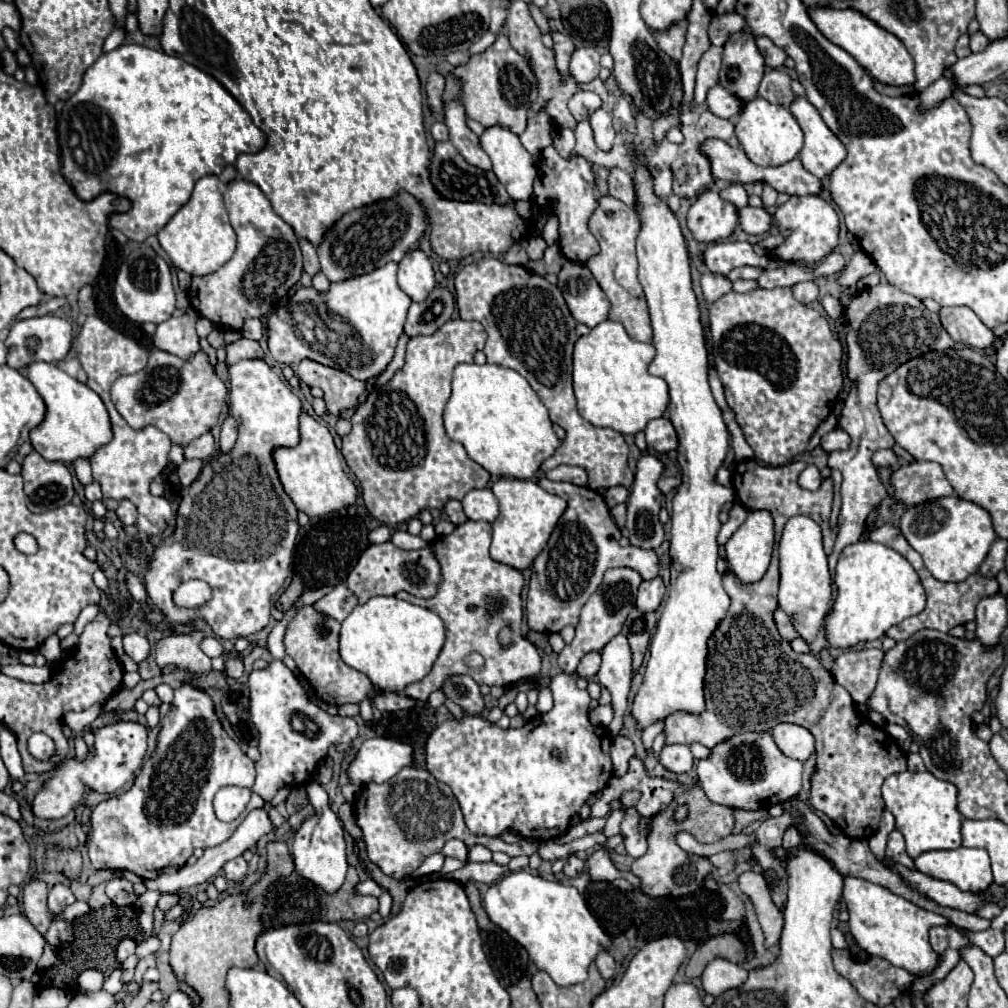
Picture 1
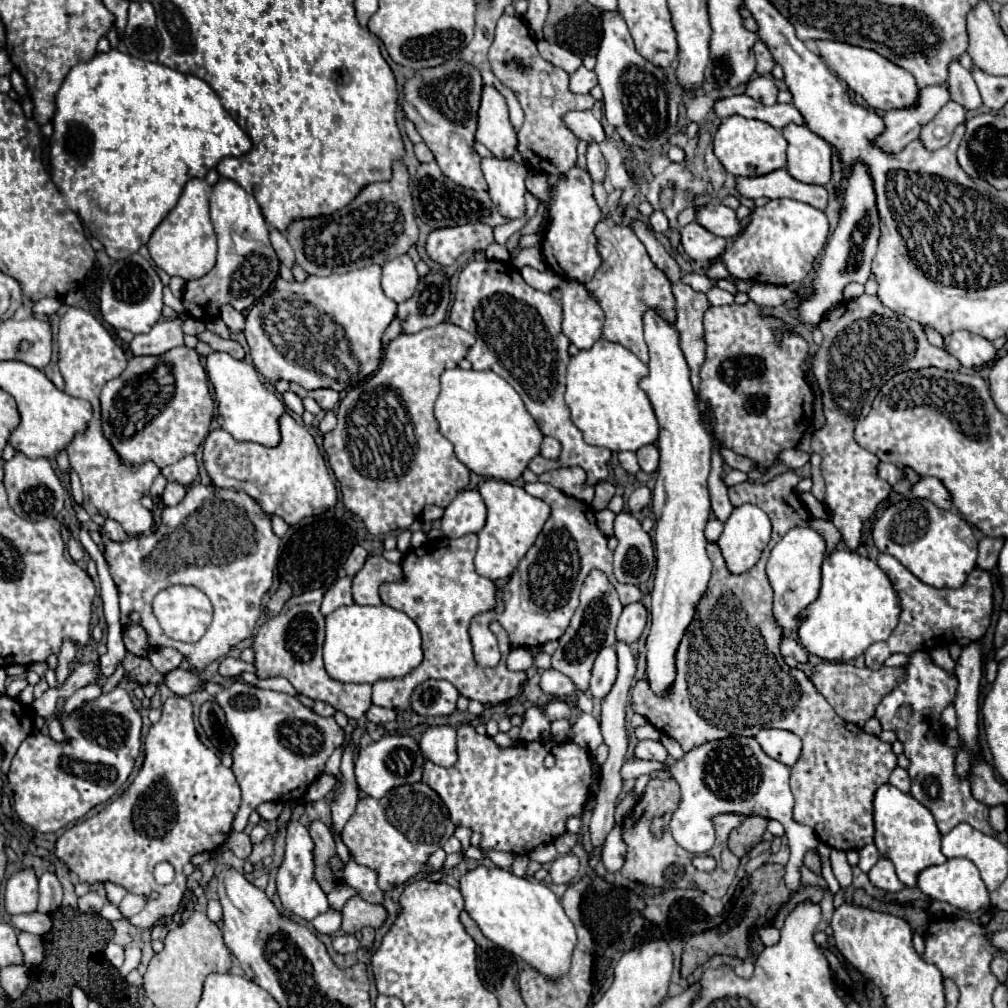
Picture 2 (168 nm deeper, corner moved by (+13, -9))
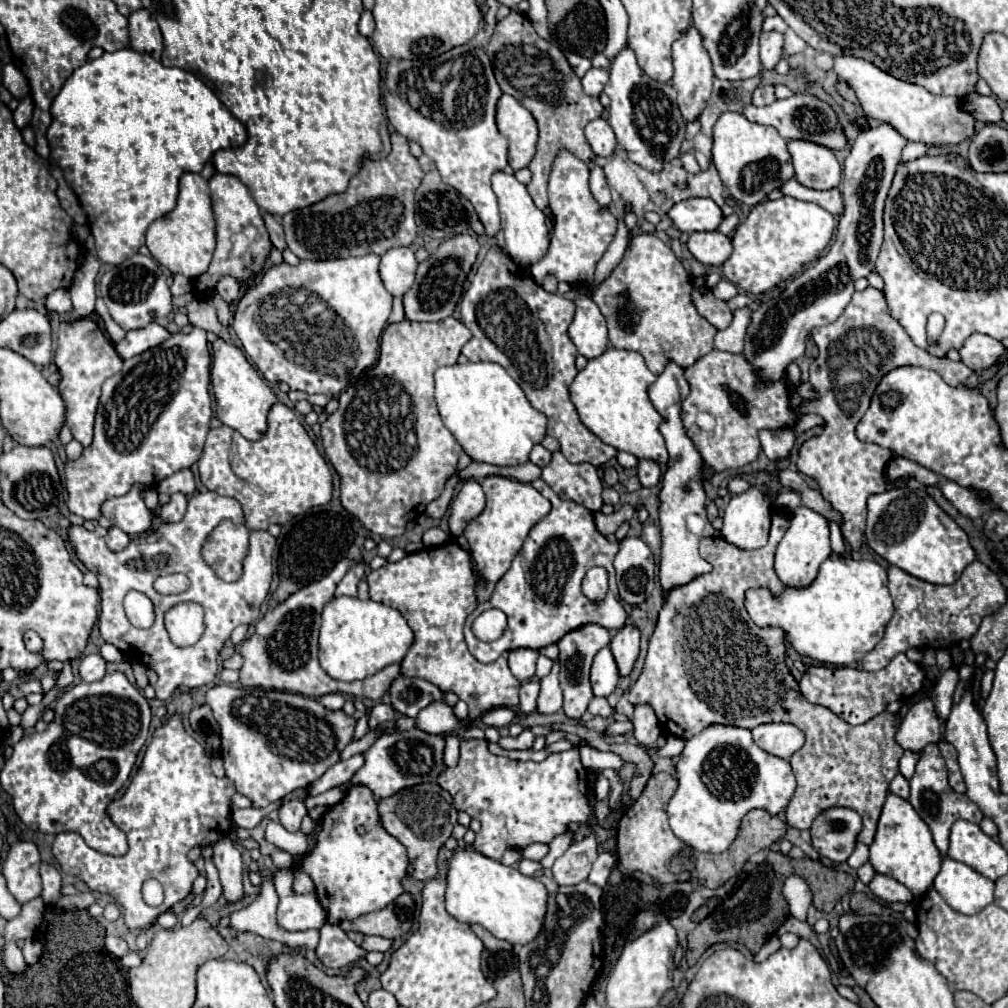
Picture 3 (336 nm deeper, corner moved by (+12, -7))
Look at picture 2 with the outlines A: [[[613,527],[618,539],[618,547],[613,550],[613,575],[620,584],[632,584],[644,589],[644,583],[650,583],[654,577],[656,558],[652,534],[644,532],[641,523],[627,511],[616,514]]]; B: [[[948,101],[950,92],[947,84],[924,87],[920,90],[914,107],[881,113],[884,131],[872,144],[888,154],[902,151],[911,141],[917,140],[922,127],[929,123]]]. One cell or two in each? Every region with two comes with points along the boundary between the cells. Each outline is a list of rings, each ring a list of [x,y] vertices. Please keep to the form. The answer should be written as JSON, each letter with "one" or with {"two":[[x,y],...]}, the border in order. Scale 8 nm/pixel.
{"A":"one","B":"one"}

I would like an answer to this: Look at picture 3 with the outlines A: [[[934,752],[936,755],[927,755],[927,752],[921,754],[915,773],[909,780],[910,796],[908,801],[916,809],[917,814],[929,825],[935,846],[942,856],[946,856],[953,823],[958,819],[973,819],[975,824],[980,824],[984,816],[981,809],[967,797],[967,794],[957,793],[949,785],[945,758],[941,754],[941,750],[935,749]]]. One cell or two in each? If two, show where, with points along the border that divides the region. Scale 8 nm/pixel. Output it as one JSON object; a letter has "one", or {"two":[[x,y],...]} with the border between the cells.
{"A":"one"}

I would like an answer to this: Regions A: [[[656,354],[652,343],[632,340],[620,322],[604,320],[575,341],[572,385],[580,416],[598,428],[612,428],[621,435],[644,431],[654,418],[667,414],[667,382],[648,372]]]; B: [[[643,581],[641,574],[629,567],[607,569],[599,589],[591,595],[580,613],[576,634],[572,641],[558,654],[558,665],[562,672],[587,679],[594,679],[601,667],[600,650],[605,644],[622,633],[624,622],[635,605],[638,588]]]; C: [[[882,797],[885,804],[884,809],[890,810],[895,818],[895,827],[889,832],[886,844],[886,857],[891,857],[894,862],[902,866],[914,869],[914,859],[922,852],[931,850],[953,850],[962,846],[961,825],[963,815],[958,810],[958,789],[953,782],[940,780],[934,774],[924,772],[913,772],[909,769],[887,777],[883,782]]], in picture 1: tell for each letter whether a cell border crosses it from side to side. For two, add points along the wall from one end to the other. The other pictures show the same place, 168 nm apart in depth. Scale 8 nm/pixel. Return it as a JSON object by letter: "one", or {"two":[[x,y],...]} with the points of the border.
{"A":"one","B":{"two":[[599,651],[597,649],[588,651],[578,661],[575,673]]},"C":{"two":[[896,826],[904,838],[906,852],[913,859]]}}

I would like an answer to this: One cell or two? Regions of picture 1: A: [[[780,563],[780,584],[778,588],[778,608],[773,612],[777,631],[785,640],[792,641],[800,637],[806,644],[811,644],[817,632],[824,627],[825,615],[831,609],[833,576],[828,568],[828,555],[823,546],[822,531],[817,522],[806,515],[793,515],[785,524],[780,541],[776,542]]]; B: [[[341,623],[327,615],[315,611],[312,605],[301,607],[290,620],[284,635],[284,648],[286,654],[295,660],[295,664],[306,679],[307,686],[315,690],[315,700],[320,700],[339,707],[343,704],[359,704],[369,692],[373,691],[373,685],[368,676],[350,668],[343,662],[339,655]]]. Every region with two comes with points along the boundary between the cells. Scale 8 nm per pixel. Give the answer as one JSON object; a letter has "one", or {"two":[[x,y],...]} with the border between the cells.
{"A":{"two":[[778,607],[784,611],[790,620],[792,628],[799,636]]},"B":"one"}

